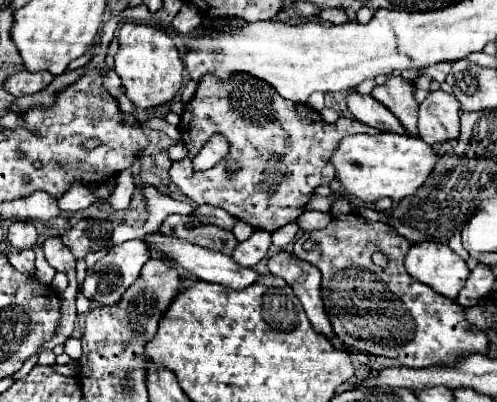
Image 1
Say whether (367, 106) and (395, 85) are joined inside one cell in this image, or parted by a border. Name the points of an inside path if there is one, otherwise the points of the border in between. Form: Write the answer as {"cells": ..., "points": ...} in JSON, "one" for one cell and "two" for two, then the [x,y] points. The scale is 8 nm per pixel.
{"cells":"two","points":[[371,94],[398,118],[400,124],[406,129],[406,134]]}

